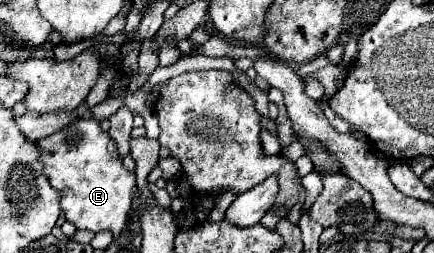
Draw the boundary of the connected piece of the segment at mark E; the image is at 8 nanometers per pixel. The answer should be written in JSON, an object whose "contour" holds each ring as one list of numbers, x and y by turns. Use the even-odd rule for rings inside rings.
{"contour":[[75,119,75,123,69,123,67,127,69,129,61,129,35,141,35,147,41,153,43,173,51,187,59,193,67,221,71,221,77,229,89,229,95,233,111,229,113,237,119,237,133,201,135,173,123,167,115,141,109,133,101,131,97,121]]}

